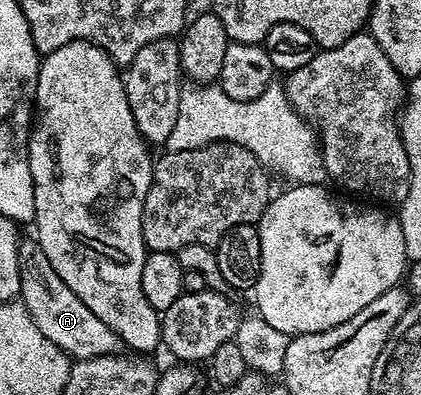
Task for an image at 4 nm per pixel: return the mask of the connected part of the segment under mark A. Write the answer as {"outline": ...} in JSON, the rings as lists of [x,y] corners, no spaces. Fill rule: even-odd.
{"outline":[[[36,239],[22,240],[19,244],[19,275],[21,276],[21,291],[19,300],[27,307],[31,319],[35,319],[35,327],[43,331],[51,343],[64,351],[70,359],[86,361],[96,357],[108,357],[118,352],[119,338],[117,334],[98,319],[93,312],[55,275],[55,267],[51,267],[51,259],[43,255],[43,247]]]}

